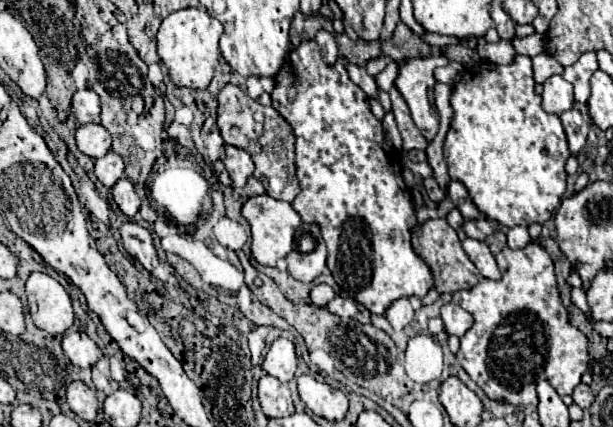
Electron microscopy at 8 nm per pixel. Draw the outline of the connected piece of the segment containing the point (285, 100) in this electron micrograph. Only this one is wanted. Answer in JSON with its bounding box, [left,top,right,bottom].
[270,40,434,314]

